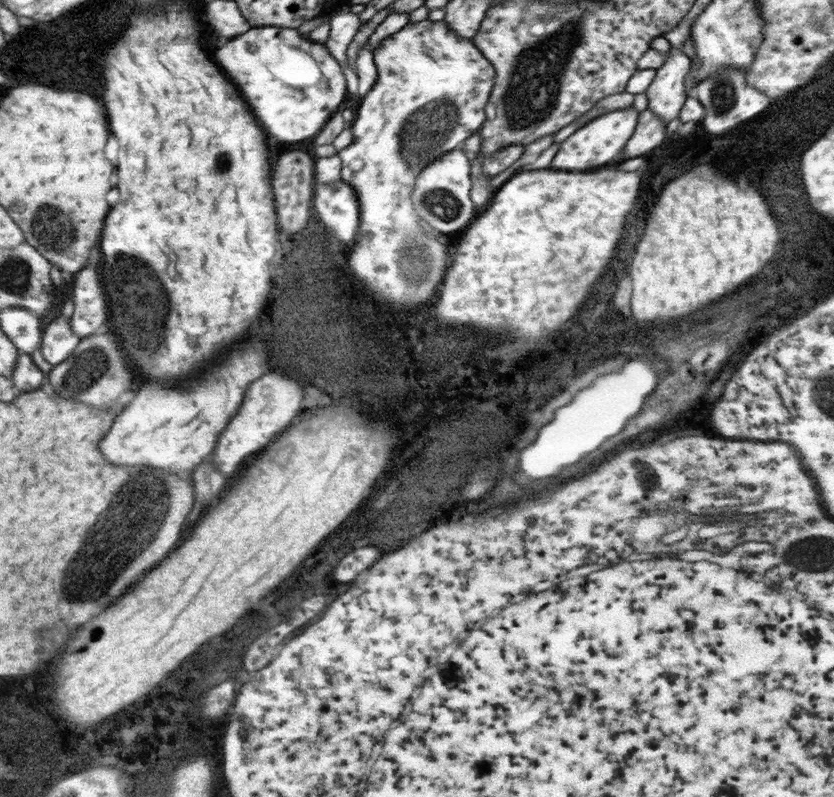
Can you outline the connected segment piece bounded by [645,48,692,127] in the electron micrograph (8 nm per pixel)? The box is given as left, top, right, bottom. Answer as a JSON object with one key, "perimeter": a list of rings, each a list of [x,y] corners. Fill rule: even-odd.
{"perimeter":[[[670,48],[666,64],[657,69],[654,80],[645,90],[648,109],[662,119],[666,127],[672,120],[680,118],[685,106],[684,78],[691,66],[691,60],[683,50]]]}

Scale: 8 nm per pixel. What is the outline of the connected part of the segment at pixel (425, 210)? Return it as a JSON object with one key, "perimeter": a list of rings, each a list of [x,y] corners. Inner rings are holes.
{"perimeter":[[[450,150],[450,153],[425,164],[414,181],[416,186],[412,190],[412,200],[426,227],[440,232],[456,232],[472,222],[474,202],[470,200],[470,162],[462,150]]]}

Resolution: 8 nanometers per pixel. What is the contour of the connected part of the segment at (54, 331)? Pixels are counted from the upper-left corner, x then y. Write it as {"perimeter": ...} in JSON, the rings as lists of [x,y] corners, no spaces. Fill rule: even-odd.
{"perimeter":[[[61,315],[46,330],[42,346],[43,356],[54,366],[70,359],[82,344],[83,338],[74,332],[72,321],[73,317],[66,318]]]}

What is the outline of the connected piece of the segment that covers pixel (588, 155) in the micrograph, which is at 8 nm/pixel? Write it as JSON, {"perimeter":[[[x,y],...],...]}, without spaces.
{"perimeter":[[[633,106],[624,110],[614,110],[609,114],[600,116],[582,126],[582,130],[576,130],[567,140],[560,144],[560,149],[556,152],[551,161],[550,168],[562,170],[562,172],[588,172],[603,168],[609,164],[618,163],[625,152],[626,145],[637,130],[638,110]]]}

